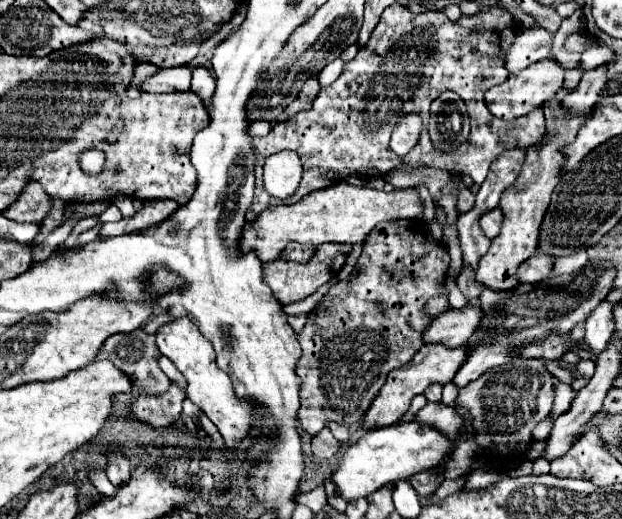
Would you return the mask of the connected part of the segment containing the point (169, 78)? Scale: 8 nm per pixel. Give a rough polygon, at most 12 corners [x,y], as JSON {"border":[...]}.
{"border":[[187,67],[159,69],[139,83],[145,93],[189,91]]}

